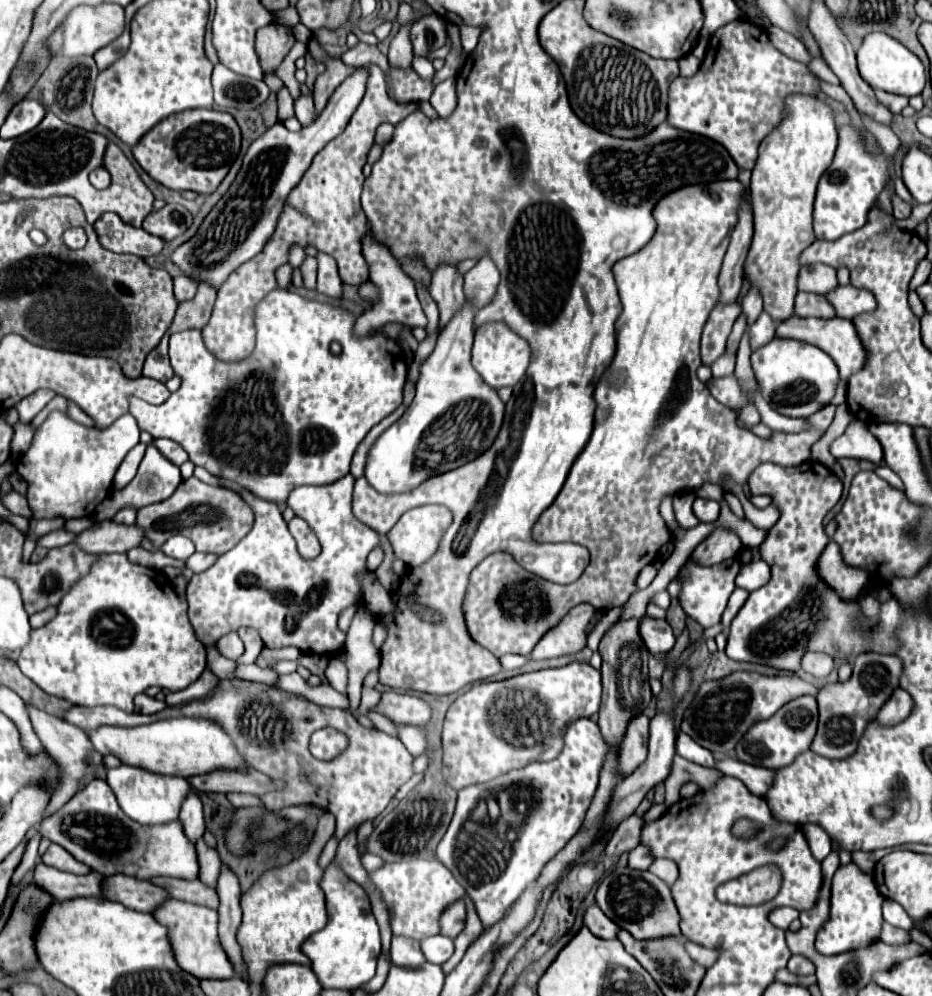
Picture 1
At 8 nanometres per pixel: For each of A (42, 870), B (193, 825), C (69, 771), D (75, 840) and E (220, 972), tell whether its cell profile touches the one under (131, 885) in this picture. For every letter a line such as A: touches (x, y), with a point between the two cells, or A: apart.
A: touches (101, 886)
B: apart
C: apart
D: touches (126, 874)
E: touches (159, 905)

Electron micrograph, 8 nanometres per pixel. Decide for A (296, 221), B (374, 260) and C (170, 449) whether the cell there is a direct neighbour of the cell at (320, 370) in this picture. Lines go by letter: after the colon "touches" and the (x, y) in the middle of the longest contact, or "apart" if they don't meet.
A: touches (254, 340)
B: touches (357, 335)
C: touches (175, 442)

